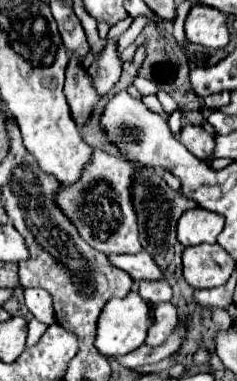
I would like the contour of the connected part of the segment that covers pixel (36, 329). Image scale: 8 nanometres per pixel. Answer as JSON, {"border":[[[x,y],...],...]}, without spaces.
{"border":[[[32,319],[32,321],[28,323],[28,341],[26,341],[26,345],[28,345],[28,347],[30,347],[30,345],[36,345],[46,329],[48,329],[48,325],[40,323],[38,319]]]}

